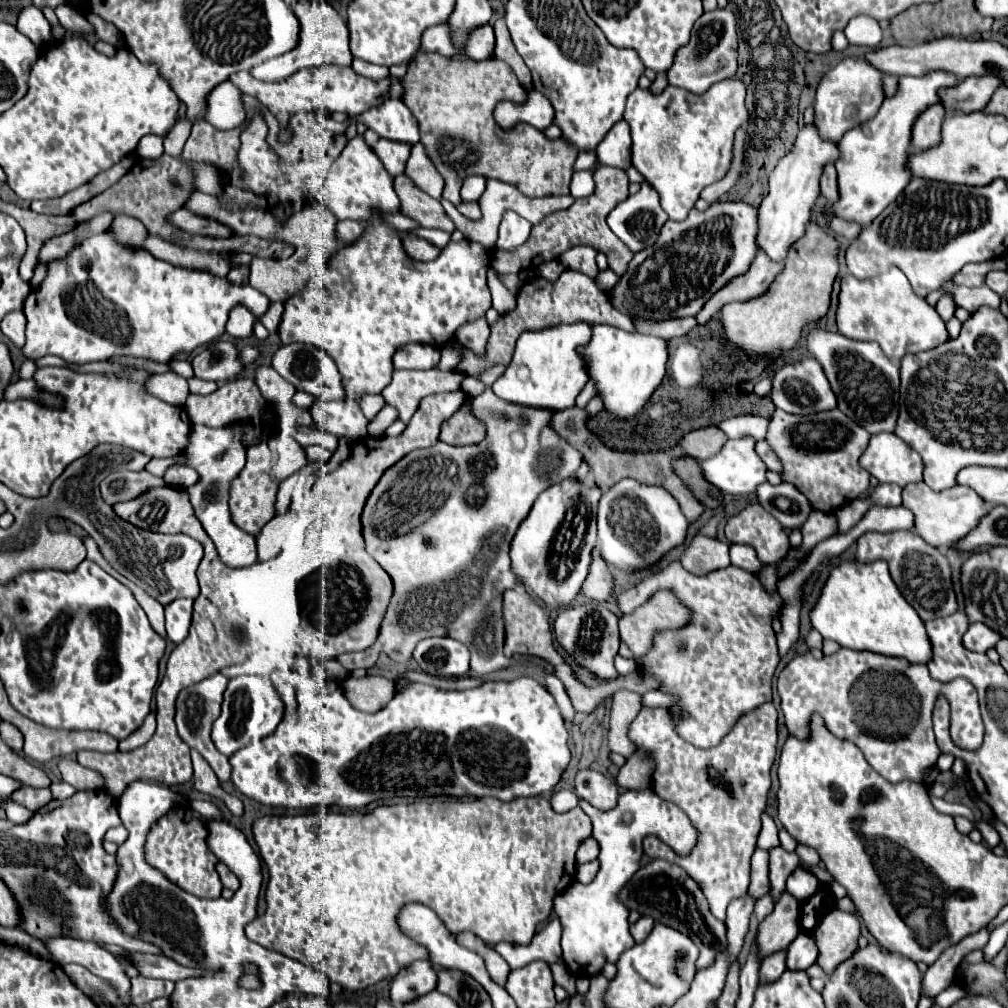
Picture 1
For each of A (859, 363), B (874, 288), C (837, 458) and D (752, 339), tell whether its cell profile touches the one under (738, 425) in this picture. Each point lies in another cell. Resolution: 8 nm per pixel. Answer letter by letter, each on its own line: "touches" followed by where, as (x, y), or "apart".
A: apart
B: apart
C: touches (767, 428)
D: apart

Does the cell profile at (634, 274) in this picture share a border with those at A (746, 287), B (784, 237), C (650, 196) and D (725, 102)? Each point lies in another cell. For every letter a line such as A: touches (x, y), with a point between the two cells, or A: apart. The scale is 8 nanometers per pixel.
A: touches (727, 283)
B: touches (758, 228)
C: touches (656, 240)
D: touches (684, 218)

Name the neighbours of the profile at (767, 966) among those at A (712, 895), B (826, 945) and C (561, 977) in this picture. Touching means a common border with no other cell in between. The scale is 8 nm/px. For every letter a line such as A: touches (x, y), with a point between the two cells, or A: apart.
A: apart
B: apart
C: apart

